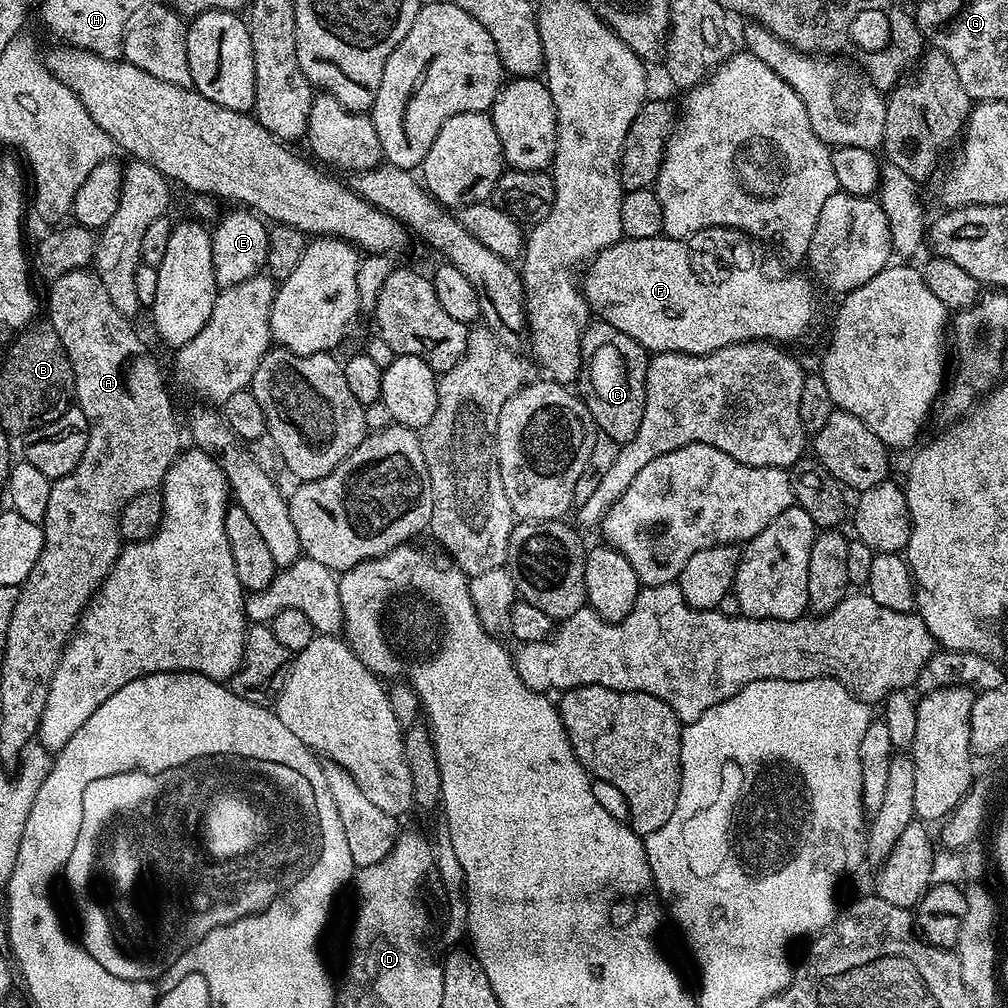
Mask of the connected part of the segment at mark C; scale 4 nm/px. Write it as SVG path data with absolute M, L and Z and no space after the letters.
M603 322L589 323L580 347L582 362L578 377L578 395L588 408L591 423L618 445L630 442L638 434L644 409L644 383L649 353L622 330Z

